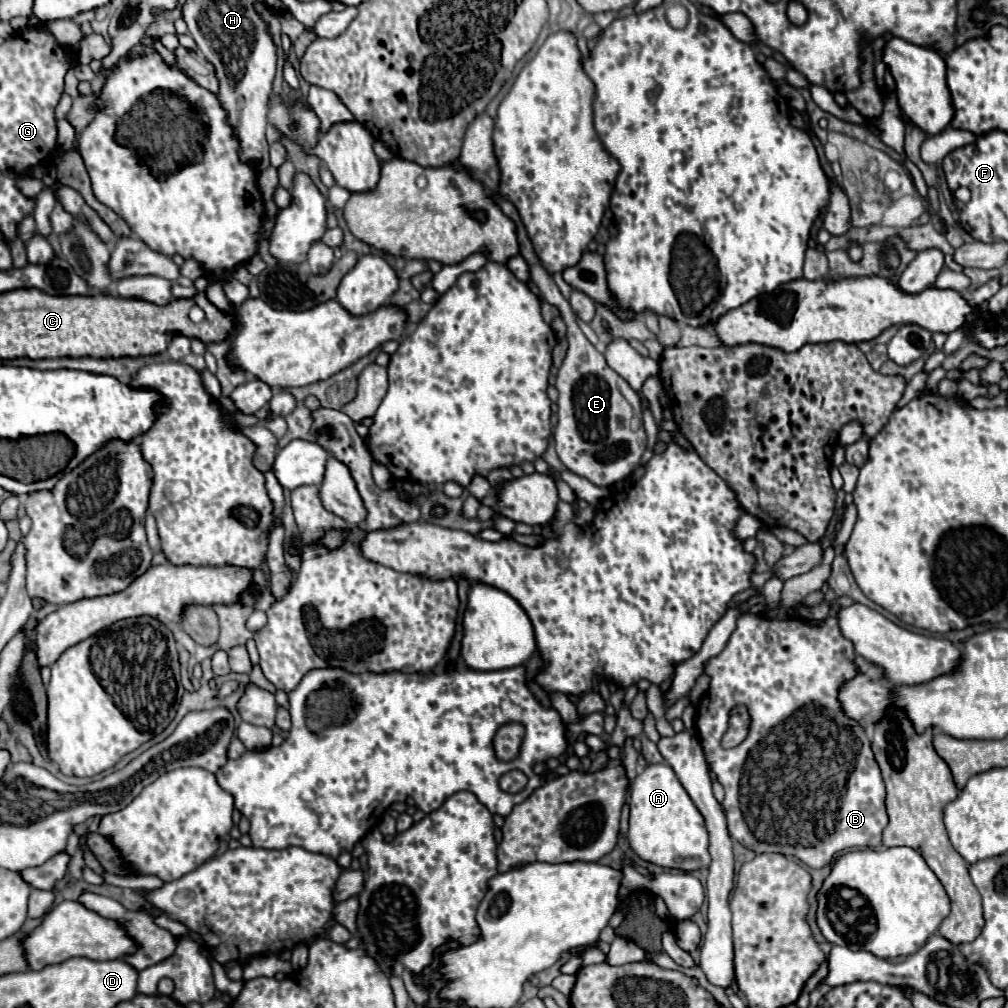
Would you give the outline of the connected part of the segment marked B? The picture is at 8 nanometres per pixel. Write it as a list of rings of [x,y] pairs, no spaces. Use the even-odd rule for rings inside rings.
[[[741,613],[723,653],[705,663],[703,673],[709,677],[709,689],[701,709],[697,709],[695,729],[707,765],[725,789],[723,809],[729,833],[743,847],[755,853],[791,855],[807,867],[821,869],[843,851],[875,849],[881,845],[881,833],[889,823],[885,783],[865,727],[853,721],[839,701],[841,687],[861,673],[855,657],[853,643],[843,637],[837,617],[827,617],[821,625],[809,625],[799,617],[767,619],[761,613]],[[739,703],[751,711],[749,749],[723,749],[719,743],[727,729],[729,707]],[[853,769],[855,785],[847,785],[851,783]],[[811,781],[819,787],[817,791],[809,791]]]

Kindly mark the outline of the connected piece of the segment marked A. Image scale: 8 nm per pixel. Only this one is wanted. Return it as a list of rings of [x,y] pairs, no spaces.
[[[651,763],[647,765],[633,781],[631,795],[629,795],[629,831],[627,841],[631,849],[649,863],[681,869],[681,871],[695,871],[701,867],[709,867],[709,851],[707,851],[707,829],[703,815],[693,805],[691,797],[679,783],[677,775],[671,771],[669,765]]]

